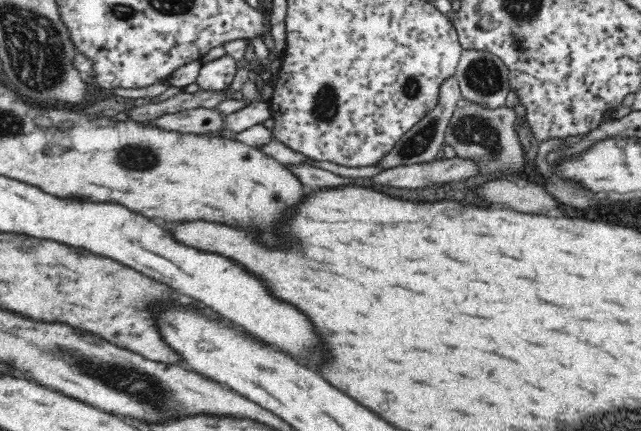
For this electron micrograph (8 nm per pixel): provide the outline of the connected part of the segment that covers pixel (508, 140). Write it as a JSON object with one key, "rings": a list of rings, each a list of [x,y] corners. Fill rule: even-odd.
{"rings":[[[461,99],[454,114],[450,118],[445,133],[444,145],[452,146],[456,156],[478,163],[478,175],[499,174],[496,172],[511,172],[520,174],[524,170],[524,147],[514,124],[516,124],[514,109],[504,106],[486,108]]]}

